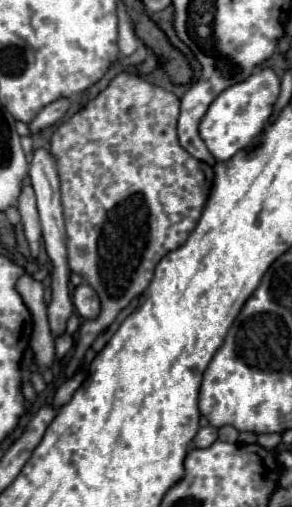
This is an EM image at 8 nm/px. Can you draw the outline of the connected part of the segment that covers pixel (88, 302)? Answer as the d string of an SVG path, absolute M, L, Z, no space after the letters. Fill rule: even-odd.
M82 283L82 285L78 285L78 287L74 289L74 293L72 293L72 303L74 303L74 307L76 307L76 311L78 311L78 315L80 315L82 319L94 319L94 317L98 317L98 313L100 313L98 295L96 295L94 289L92 289L90 285L86 285L86 283Z

